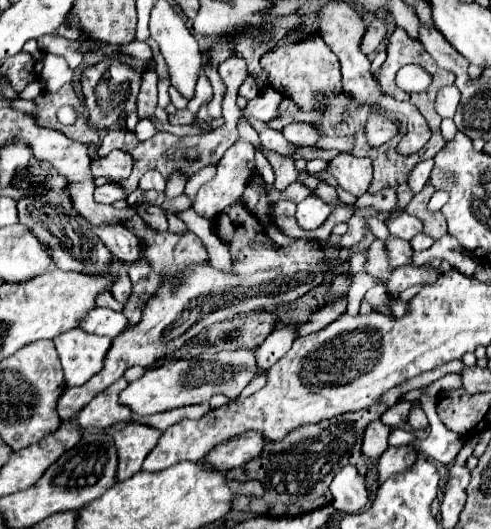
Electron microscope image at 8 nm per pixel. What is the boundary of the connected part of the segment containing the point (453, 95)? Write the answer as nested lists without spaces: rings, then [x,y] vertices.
[[[444,86],[438,90],[438,96],[436,96],[436,112],[442,116],[442,118],[452,118],[456,108],[460,104],[460,92],[456,86]]]

